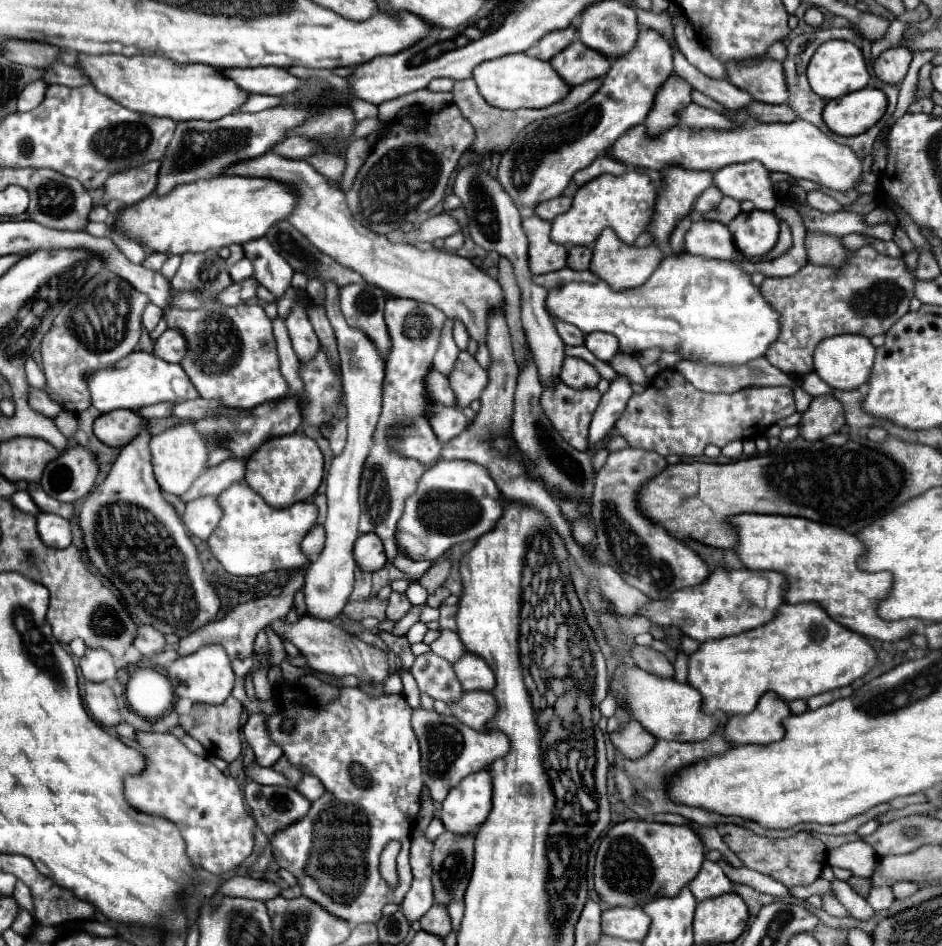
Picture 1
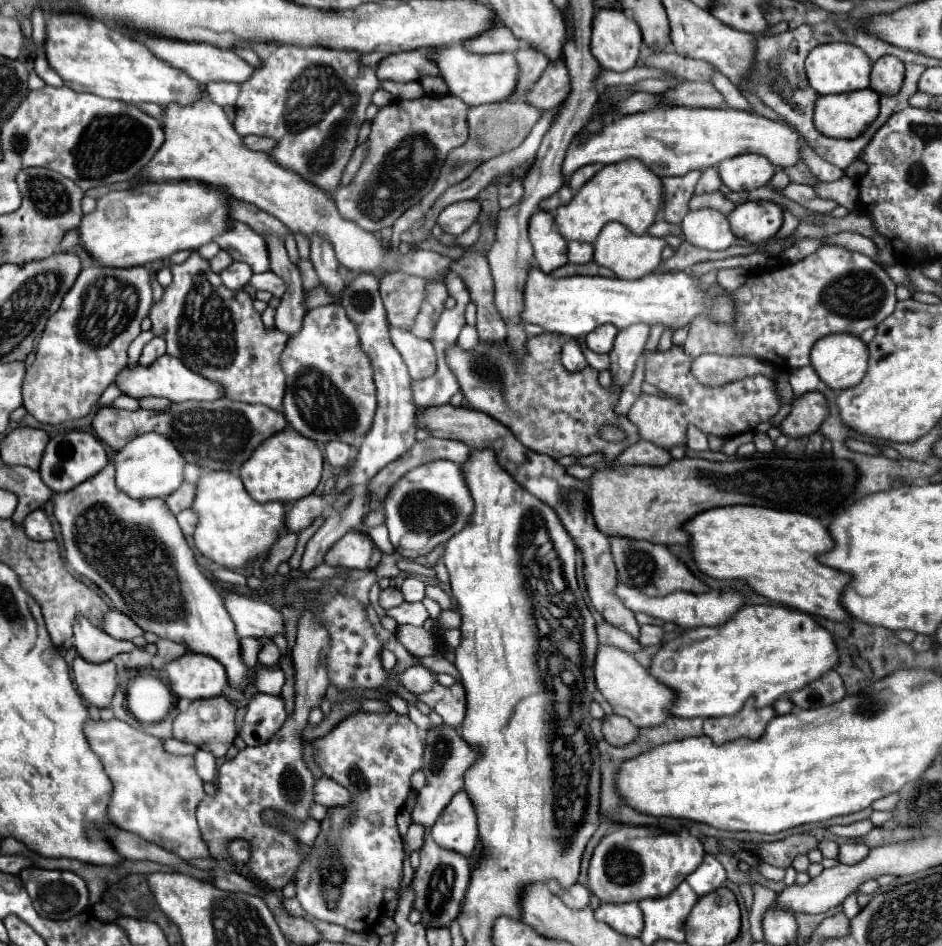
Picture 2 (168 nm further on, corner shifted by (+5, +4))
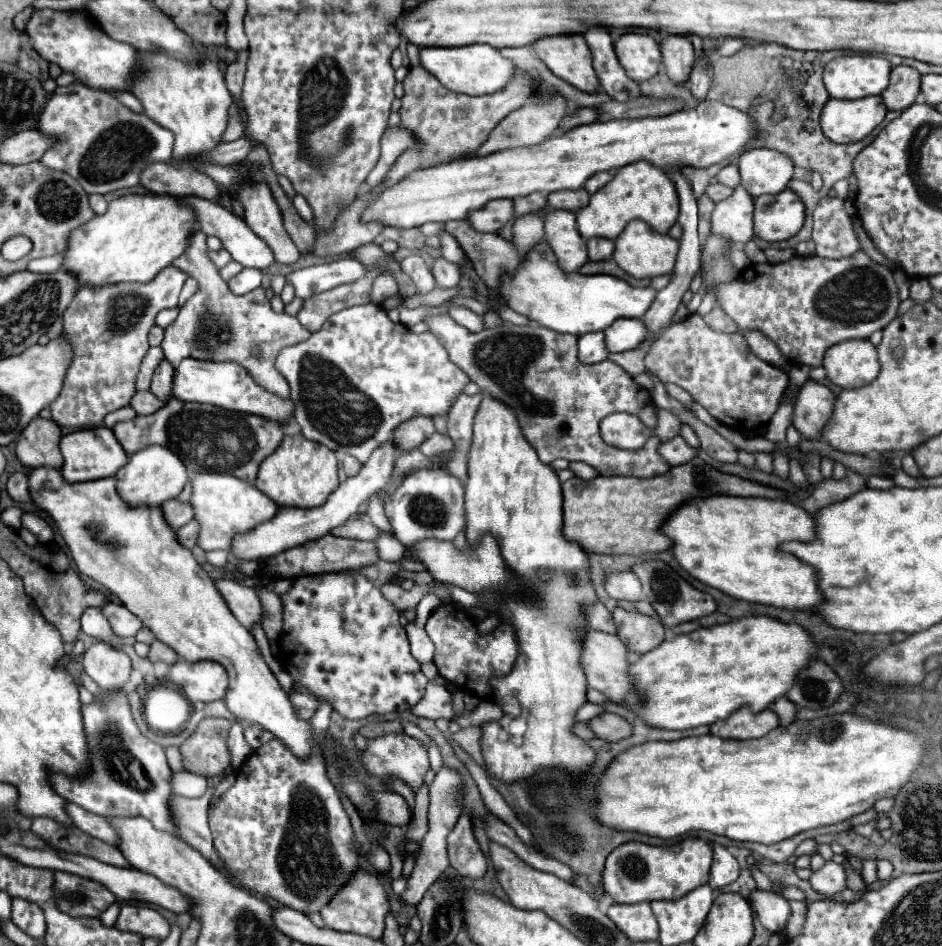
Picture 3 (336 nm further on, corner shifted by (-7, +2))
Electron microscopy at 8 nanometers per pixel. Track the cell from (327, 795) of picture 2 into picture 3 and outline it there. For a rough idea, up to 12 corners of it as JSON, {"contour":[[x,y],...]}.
{"contour":[[376,792],[378,820],[408,826],[412,808],[396,792]]}

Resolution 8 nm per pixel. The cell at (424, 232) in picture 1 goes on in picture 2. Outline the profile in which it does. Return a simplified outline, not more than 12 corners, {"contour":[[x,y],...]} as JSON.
{"contour":[[456,202],[440,212],[436,224],[458,236],[476,222],[480,204]]}

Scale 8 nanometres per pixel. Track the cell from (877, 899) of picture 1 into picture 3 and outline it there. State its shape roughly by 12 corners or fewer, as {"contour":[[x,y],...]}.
{"contour":[[876,860],[862,862],[864,884],[876,882]]}

